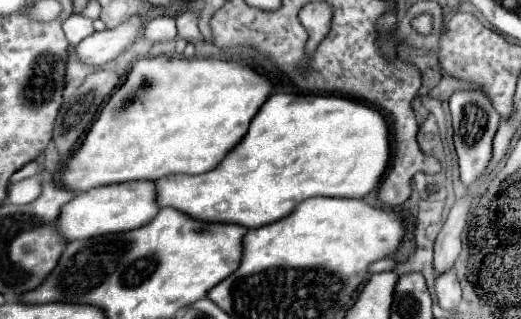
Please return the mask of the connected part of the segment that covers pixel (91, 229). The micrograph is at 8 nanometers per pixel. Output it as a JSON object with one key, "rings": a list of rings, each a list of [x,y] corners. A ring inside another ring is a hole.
{"rings":[[[130,181],[120,185],[104,185],[76,195],[66,203],[58,215],[58,233],[72,243],[74,239],[90,239],[94,235],[122,233],[146,225],[158,213],[154,183],[150,181]]]}

